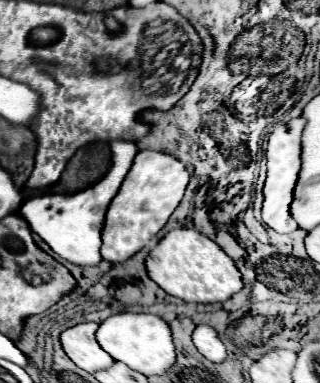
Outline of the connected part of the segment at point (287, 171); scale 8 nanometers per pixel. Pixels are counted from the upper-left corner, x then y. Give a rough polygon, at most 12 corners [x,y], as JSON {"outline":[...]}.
{"outline":[[303,118],[271,130],[261,220],[297,230],[289,216],[299,172]]}

